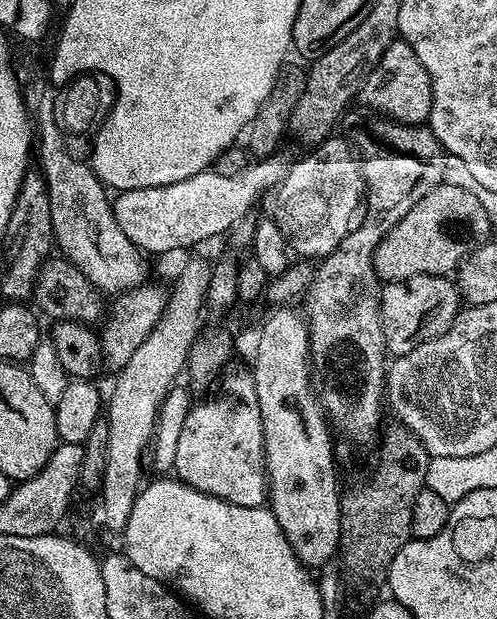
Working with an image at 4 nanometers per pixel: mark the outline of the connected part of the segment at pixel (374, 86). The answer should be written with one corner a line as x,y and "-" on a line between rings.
396,38
380,57
380,61
368,73
362,83
360,99
363,99
369,110
395,119
398,123
413,123
422,125
430,118
432,109
432,83
428,77
428,69
420,65
420,57
412,53
412,45
405,43
402,38

